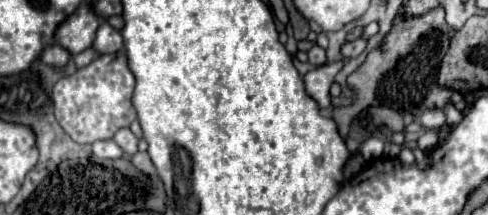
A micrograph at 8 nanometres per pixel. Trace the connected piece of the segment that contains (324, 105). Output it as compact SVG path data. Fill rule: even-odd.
M341 61L335 63L327 63L327 65L319 65L313 67L309 73L305 73L303 81L305 81L305 89L307 93L319 103L321 109L329 111L331 109L331 95L329 95L329 87L335 81L337 71L343 67Z

